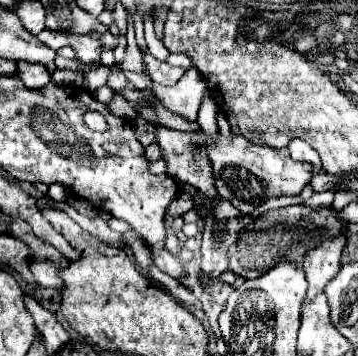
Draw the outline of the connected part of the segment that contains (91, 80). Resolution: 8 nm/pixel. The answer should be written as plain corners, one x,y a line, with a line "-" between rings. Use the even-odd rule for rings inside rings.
99,66
97,70
91,70
91,72
85,74
83,88
89,90
89,94
95,94
97,88
101,88
103,84
107,84
107,76
109,76
109,68
107,66

